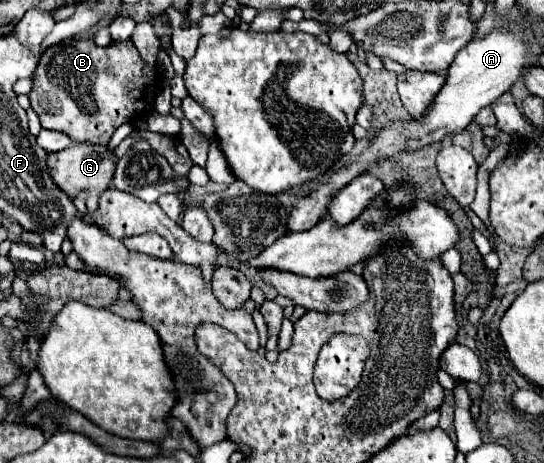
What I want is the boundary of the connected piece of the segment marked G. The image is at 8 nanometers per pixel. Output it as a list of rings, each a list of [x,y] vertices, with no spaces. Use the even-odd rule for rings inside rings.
[[[73,144],[61,152],[49,154],[47,156],[47,168],[53,178],[53,182],[73,200],[79,192],[87,190],[89,192],[86,199],[86,206],[90,212],[97,210],[99,204],[99,194],[103,194],[107,188],[111,188],[113,182],[113,166],[115,166],[115,156],[107,146],[99,144]]]

